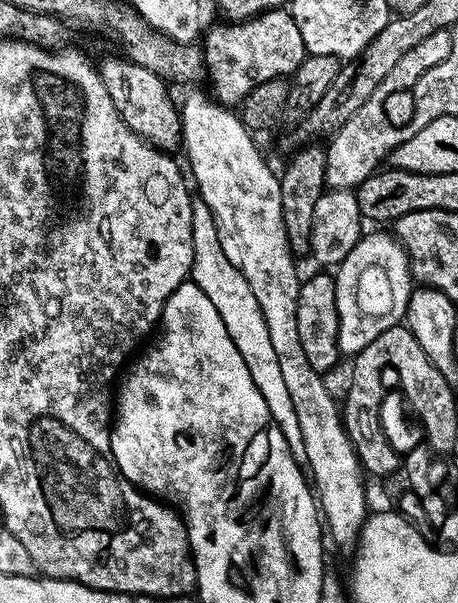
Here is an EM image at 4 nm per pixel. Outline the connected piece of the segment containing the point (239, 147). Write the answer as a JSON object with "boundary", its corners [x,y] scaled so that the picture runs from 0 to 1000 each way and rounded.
{"boundary":[[[437,146],[408,153],[393,172],[397,252],[410,257],[426,317],[434,330],[459,342],[459,355],[467,355],[485,421],[493,421],[528,461],[546,468],[546,481],[555,481],[555,494],[563,494],[572,527],[581,527],[590,574],[598,574],[607,614],[616,614],[616,633],[624,640],[624,653],[633,653],[633,673],[642,673],[642,693],[651,693],[651,706],[659,713],[668,783],[686,804],[686,821],[714,887],[721,896],[725,887],[727,899],[751,909],[766,902],[771,907],[808,854],[803,823],[795,818],[799,789],[779,738],[751,711],[745,672],[725,658],[707,632],[714,629],[677,607],[668,580],[659,580],[659,561],[651,561],[651,494],[659,458],[646,453],[648,426],[629,400],[624,368],[616,368],[611,294],[600,284],[594,287],[592,275],[576,267],[574,255],[550,234],[552,221],[509,181],[474,172]]]}

